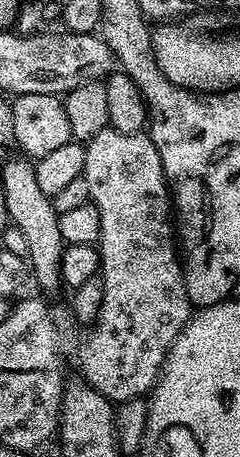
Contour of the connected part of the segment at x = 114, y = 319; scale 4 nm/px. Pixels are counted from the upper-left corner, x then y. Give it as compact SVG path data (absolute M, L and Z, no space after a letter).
M107 127L104 130L100 130L100 134L93 136L88 143L85 145L86 149L86 161L84 162L84 175L86 181L88 182L88 190L90 191L90 203L96 206L96 210L100 214L100 238L97 242L97 250L100 257L100 275L102 281L104 282L104 298L102 299L102 305L98 311L98 316L95 318L93 324L89 325L86 337L82 340L82 345L78 348L78 368L80 371L81 379L85 380L86 383L91 384L97 392L102 396L106 397L107 400L111 402L125 402L127 400L137 400L139 398L145 397L147 393L153 389L154 385L158 383L158 376L162 373L162 365L166 362L166 353L169 352L170 347L174 345L174 340L180 334L180 330L185 328L187 322L190 320L192 315L192 305L190 302L190 293L186 291L184 282L182 281L182 262L180 259L179 249L176 247L176 228L172 223L172 193L168 187L168 181L166 175L164 174L164 164L160 162L160 150L156 150L156 146L152 141L150 141L149 135L143 134L142 132L137 132L136 134L120 134L120 130L115 128Z

